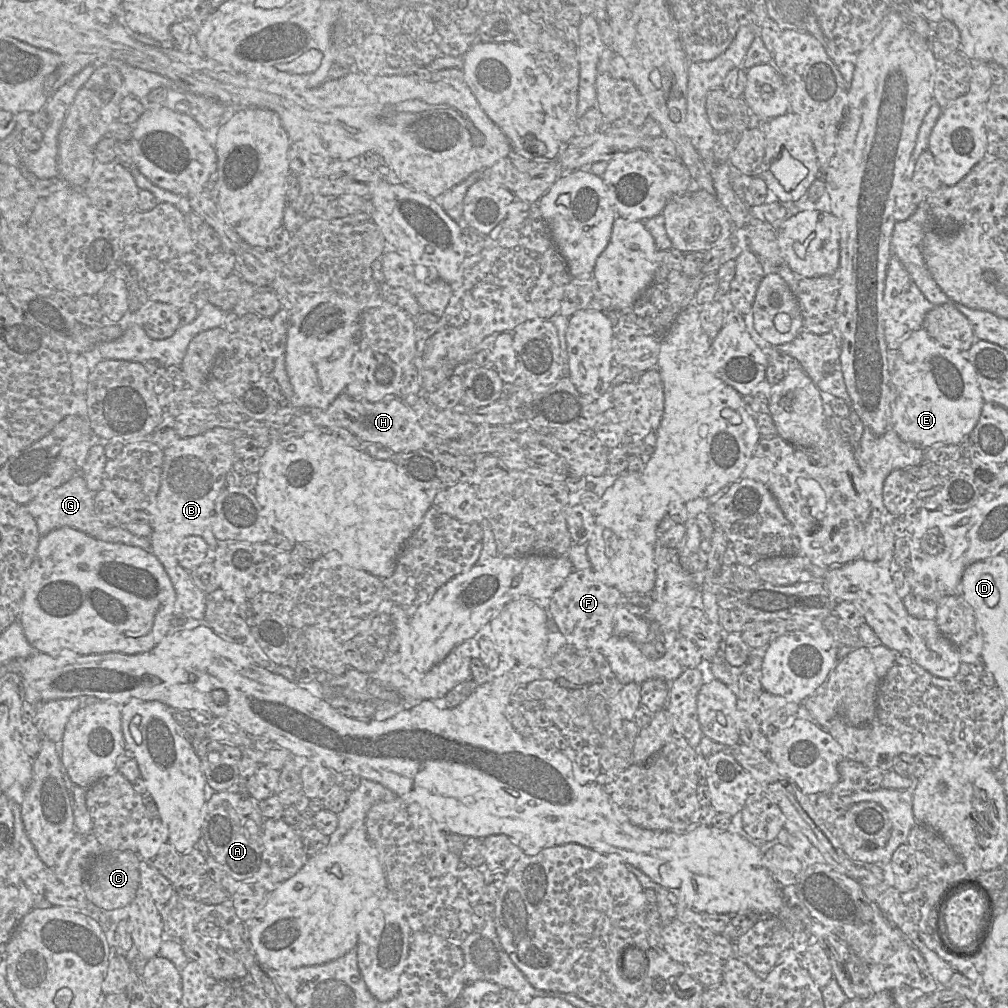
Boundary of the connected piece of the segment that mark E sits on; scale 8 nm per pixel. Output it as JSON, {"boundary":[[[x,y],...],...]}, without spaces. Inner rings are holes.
{"boundary":[[[922,327],[911,333],[898,352],[888,355],[892,429],[906,443],[927,449],[936,445],[959,445],[975,427],[984,403],[975,371],[968,360],[936,342]]]}

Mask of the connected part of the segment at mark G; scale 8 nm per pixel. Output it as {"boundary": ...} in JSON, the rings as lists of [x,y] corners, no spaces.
{"boundary":[[[80,472],[59,487],[37,496],[30,501],[26,507],[31,516],[35,519],[41,536],[48,534],[54,529],[68,526],[101,541],[122,543],[141,547],[144,550],[150,550],[151,542],[149,537],[139,537],[127,531],[123,526],[110,525],[101,521],[95,513],[94,494],[94,492],[87,488],[85,478]]]}

